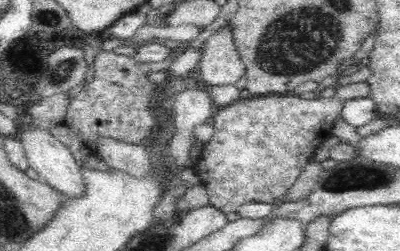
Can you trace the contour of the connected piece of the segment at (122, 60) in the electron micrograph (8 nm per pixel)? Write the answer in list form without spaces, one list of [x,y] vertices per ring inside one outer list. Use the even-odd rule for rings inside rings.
[[[173,43],[169,45],[169,55],[162,61],[154,63],[136,63],[132,58],[113,51],[103,51],[94,58],[94,77],[92,81],[78,92],[68,106],[68,117],[61,130],[55,130],[54,136],[72,150],[95,153],[98,136],[112,136],[126,142],[141,144],[146,139],[157,119],[152,105],[152,93],[157,87],[146,79],[149,73],[167,70],[173,59],[185,52],[187,43]]]

